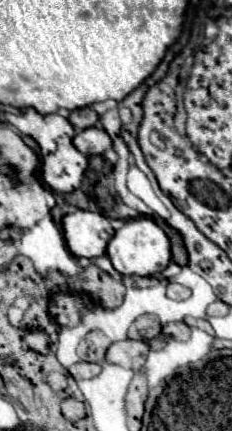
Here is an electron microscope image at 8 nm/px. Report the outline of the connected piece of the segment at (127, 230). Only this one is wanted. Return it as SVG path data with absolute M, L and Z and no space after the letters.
M133 218L115 232L113 240L107 244L107 256L113 268L123 276L155 276L171 262L169 238L151 218Z

